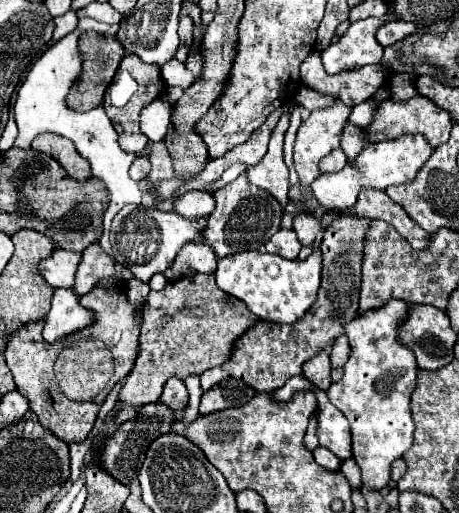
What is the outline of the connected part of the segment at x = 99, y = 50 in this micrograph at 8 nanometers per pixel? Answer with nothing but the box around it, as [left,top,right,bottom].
[67,31,125,111]

